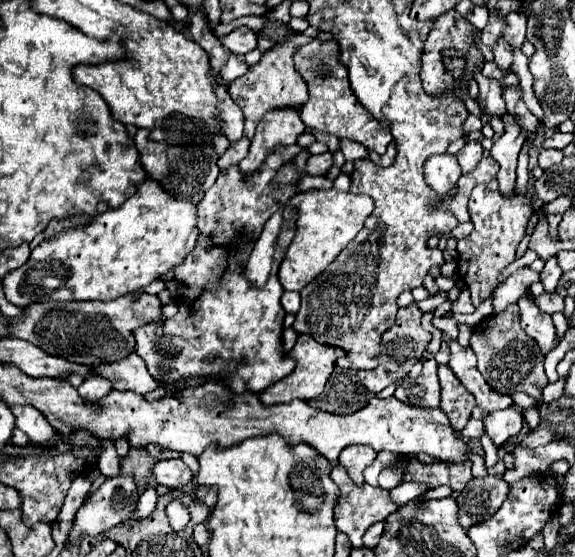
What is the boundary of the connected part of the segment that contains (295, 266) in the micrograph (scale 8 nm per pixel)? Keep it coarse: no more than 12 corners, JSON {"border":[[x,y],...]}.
{"border":[[309,190],[278,278],[301,292],[361,232],[365,194]]}

